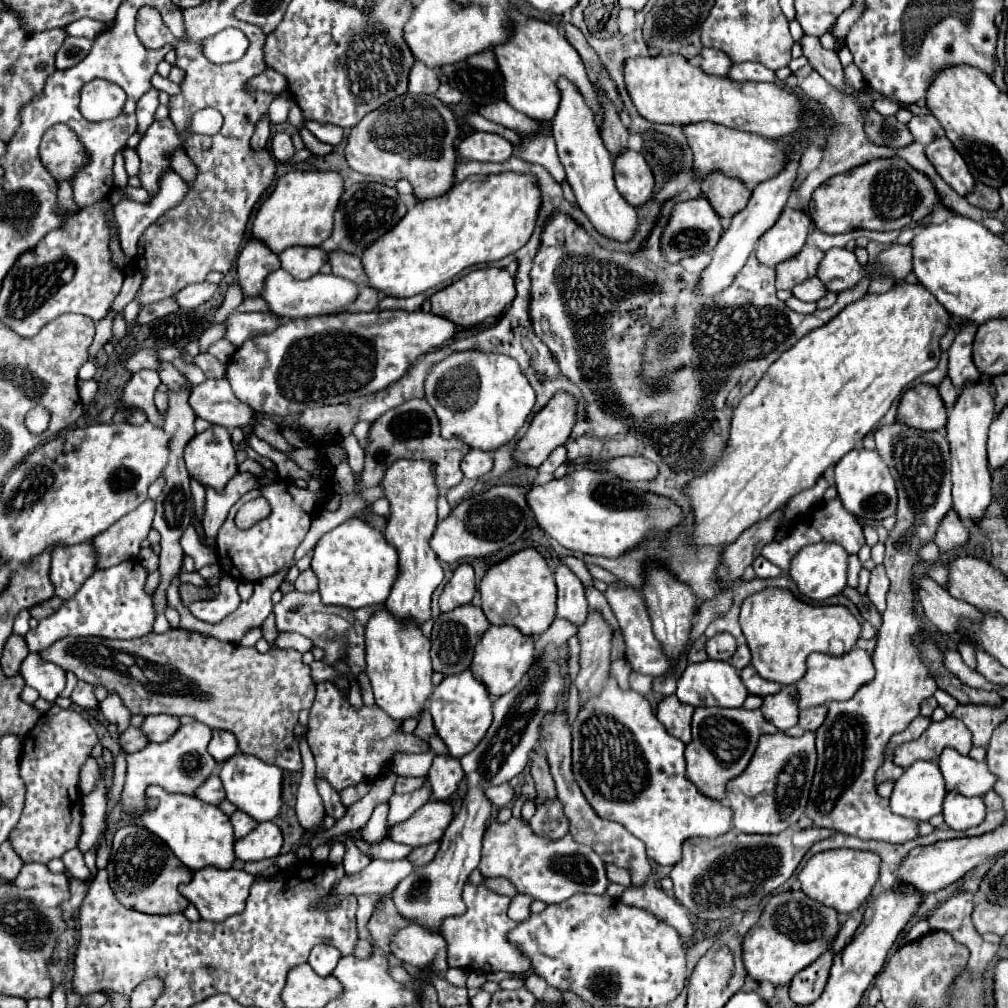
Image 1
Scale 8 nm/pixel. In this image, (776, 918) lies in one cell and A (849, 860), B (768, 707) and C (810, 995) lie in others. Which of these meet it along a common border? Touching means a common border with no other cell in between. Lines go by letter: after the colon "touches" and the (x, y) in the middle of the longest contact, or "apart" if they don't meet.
A: touches (820, 902)
B: apart
C: touches (808, 965)

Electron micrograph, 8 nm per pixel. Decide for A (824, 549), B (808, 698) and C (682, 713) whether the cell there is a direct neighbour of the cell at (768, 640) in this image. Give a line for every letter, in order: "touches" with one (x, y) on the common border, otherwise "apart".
A: touches (810, 601)
B: touches (822, 653)
C: apart

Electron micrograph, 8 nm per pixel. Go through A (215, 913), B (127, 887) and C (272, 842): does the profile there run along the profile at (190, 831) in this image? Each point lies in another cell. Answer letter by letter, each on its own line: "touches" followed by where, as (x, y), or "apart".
A: touches (214, 867)
B: touches (166, 845)
C: touches (234, 852)

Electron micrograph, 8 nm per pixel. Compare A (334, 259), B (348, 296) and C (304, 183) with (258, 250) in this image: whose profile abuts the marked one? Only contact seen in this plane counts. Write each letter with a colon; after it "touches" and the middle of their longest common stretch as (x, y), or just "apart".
A: apart
B: touches (266, 278)
C: touches (265, 244)

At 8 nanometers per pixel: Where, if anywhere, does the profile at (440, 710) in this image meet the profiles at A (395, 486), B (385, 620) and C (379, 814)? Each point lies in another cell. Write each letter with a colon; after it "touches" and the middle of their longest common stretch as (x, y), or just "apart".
A: apart
B: touches (431, 693)
C: apart

